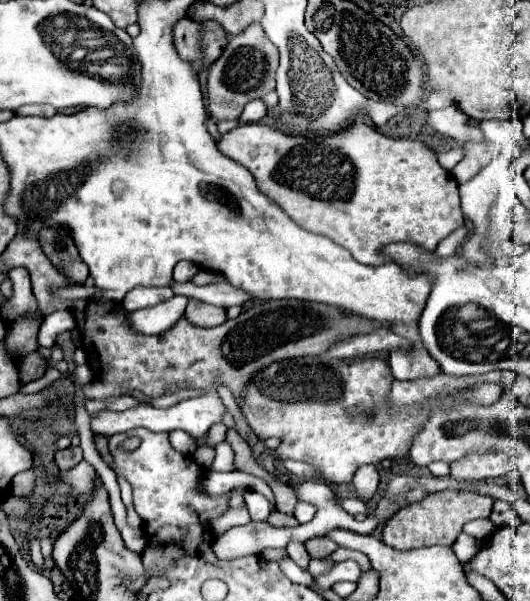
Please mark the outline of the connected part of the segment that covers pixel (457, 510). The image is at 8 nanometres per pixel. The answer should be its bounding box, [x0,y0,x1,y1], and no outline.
[382,490,494,551]

